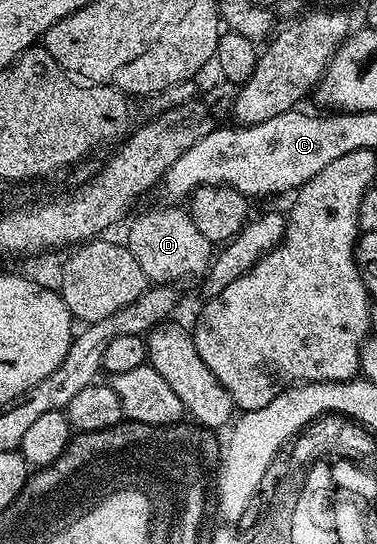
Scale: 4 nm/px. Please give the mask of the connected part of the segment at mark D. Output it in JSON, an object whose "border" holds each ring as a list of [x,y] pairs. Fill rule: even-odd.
{"border":[[[171,206],[175,208],[155,208],[148,216],[139,216],[131,224],[131,229],[127,232],[127,240],[125,246],[133,254],[133,258],[137,258],[137,266],[141,266],[141,270],[146,274],[148,281],[155,284],[174,285],[175,280],[183,280],[186,276],[202,277],[210,268],[213,259],[213,246],[205,238],[205,234],[201,234],[201,230],[197,230],[197,226],[193,222],[190,211],[181,209],[179,206]]]}

